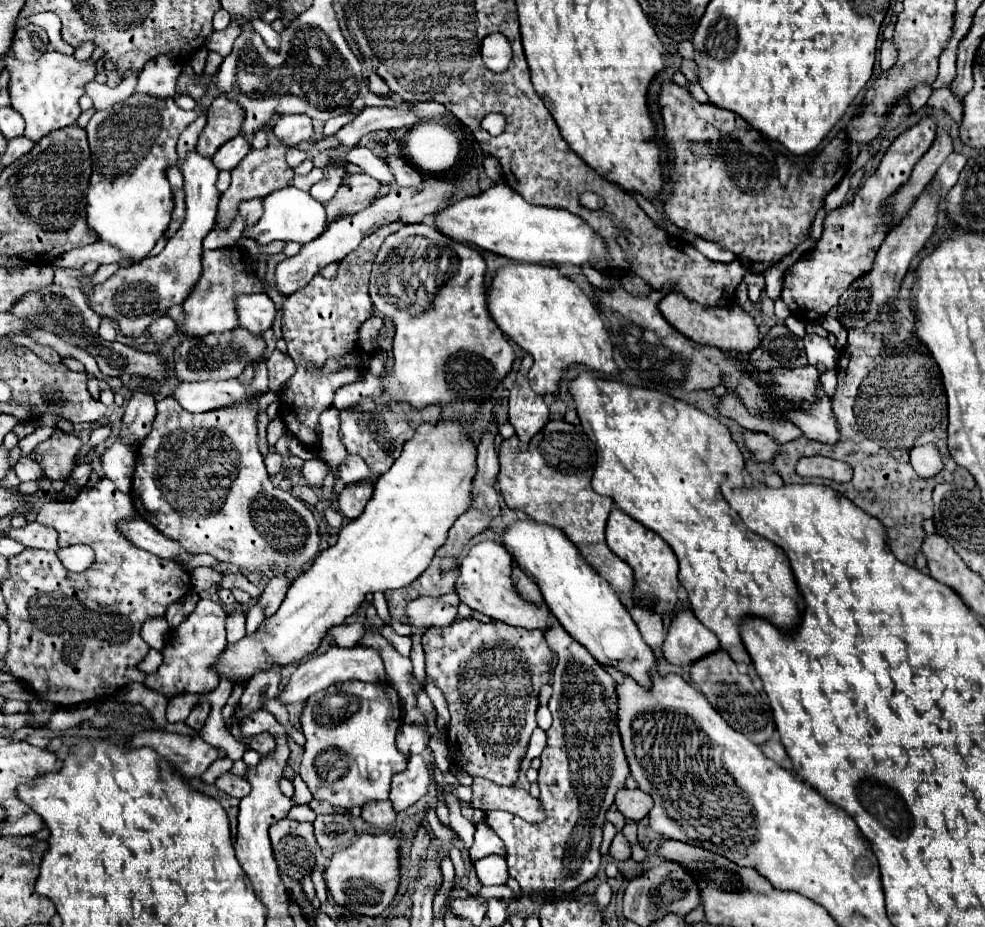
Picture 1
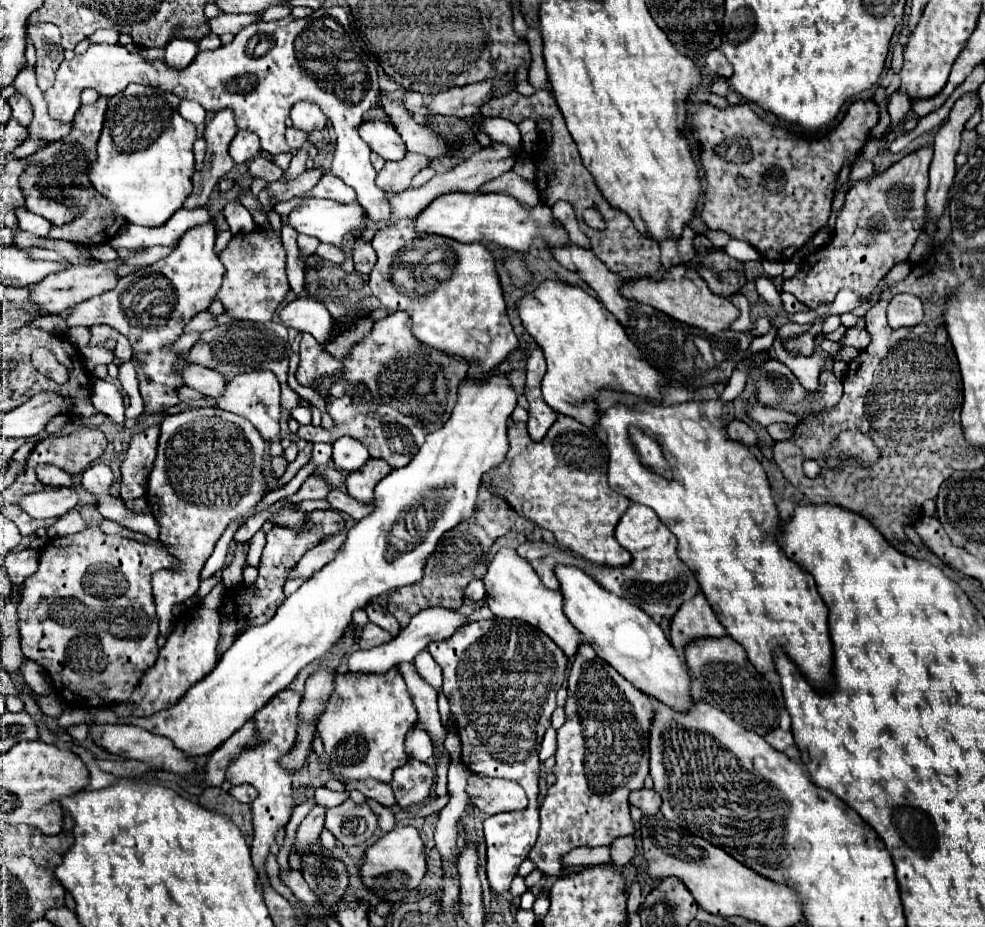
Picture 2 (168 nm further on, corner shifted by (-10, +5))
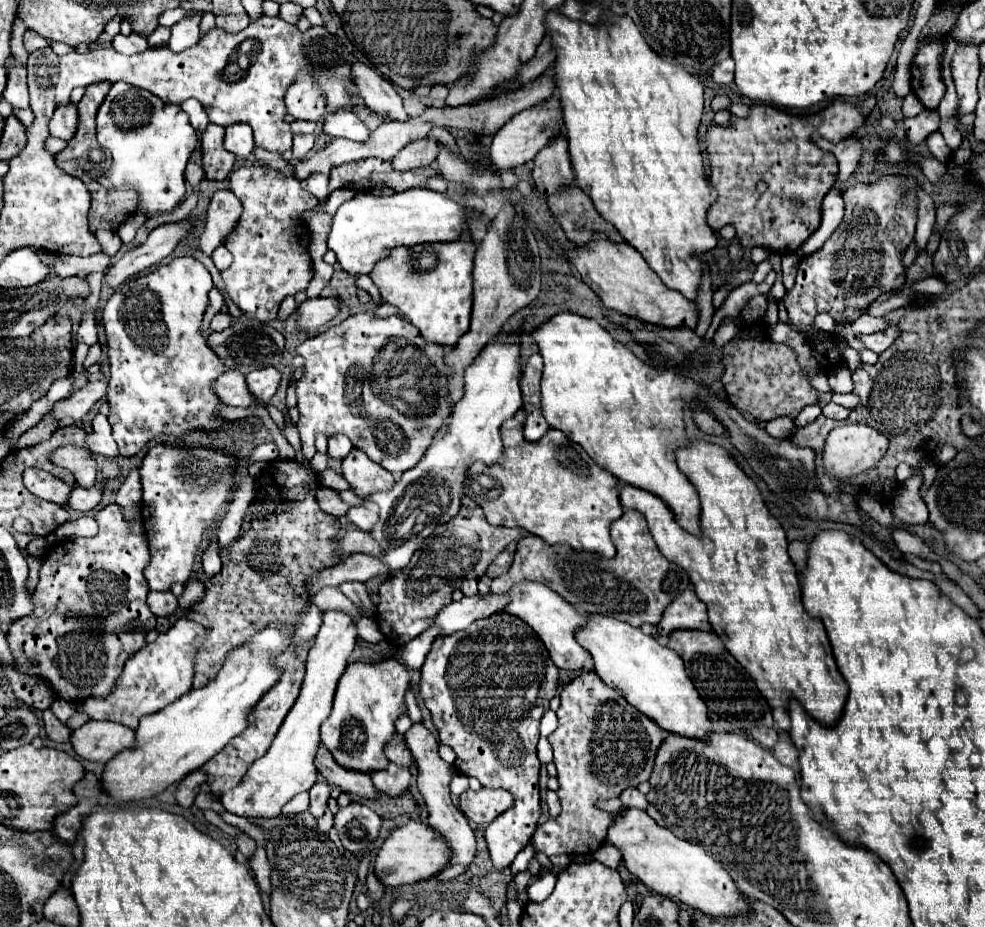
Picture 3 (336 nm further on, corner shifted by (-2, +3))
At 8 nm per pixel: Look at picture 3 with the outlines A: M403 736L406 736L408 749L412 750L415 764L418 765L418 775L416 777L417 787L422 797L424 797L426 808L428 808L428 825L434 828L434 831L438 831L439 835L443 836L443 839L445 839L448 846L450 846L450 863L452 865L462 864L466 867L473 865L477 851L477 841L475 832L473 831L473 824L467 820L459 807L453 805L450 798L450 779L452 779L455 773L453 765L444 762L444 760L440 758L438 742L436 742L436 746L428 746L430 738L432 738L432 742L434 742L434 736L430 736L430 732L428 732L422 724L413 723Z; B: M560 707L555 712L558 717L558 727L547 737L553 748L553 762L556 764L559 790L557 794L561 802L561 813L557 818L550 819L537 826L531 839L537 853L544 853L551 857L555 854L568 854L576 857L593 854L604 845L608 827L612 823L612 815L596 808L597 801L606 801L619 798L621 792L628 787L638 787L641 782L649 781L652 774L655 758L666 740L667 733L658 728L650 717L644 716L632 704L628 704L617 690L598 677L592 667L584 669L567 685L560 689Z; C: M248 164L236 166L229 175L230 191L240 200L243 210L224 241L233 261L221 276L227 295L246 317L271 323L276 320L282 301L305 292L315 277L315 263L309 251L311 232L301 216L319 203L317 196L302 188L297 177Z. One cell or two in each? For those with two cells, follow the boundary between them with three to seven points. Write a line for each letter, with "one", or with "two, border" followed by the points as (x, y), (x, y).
A: one
B: one
C: one

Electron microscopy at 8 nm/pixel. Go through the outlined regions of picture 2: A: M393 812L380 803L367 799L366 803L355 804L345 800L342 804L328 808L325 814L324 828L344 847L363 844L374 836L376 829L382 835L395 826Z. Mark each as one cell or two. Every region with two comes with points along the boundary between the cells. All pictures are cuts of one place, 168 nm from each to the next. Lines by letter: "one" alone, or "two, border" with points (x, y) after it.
A: two, border (366, 802), (376, 816), (377, 827)

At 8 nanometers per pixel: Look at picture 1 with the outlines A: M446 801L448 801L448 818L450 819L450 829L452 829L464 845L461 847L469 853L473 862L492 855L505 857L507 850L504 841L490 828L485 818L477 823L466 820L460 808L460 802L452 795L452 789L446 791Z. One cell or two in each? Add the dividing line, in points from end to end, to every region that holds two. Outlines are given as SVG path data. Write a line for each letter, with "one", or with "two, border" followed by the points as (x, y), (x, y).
A: two, border (475, 824), (472, 837), (473, 842), (468, 849), (469, 852)

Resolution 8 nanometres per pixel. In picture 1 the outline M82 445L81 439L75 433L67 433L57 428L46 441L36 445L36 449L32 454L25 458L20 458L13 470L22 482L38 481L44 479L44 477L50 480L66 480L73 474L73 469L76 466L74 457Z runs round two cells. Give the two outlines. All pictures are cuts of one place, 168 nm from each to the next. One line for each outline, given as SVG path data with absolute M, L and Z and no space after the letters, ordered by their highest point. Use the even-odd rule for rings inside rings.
M55 429L54 433L36 445L30 458L44 470L50 480L66 480L76 466L74 457L83 443L75 433Z
M30 456L20 458L13 468L15 474L22 482L38 481L45 477L44 470L40 467L40 464L33 461Z

